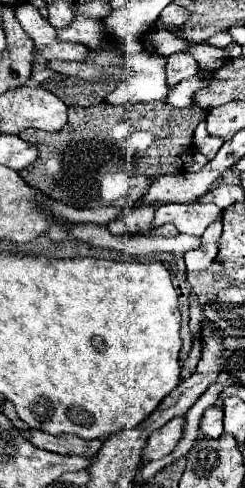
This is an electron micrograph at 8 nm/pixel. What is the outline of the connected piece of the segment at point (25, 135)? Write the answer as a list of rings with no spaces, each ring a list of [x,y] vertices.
[[[148,101],[148,103],[136,103],[136,105],[110,105],[110,103],[100,103],[92,107],[70,107],[68,109],[68,125],[56,133],[48,131],[38,131],[38,129],[26,129],[18,137],[24,141],[30,141],[40,147],[40,157],[30,169],[24,169],[20,177],[34,189],[46,193],[52,199],[58,199],[66,205],[72,207],[98,207],[104,203],[98,203],[98,189],[94,183],[98,183],[98,177],[110,171],[122,171],[132,179],[132,191],[134,197],[138,193],[146,193],[150,181],[158,175],[178,175],[184,171],[184,153],[192,151],[192,133],[198,127],[198,123],[204,119],[206,111],[198,107],[196,103],[186,107],[186,109],[176,109],[170,107],[162,101]]]

